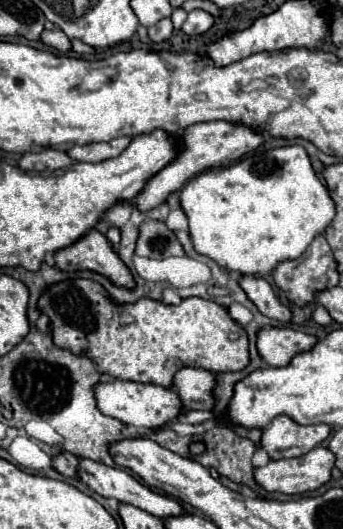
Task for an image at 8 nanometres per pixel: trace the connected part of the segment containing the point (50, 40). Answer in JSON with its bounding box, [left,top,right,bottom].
[42,27,72,53]

